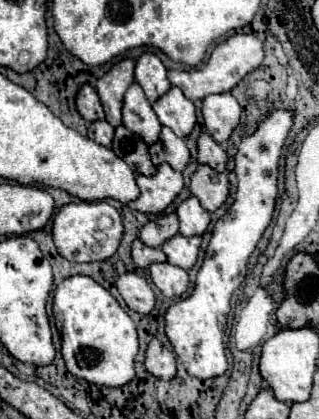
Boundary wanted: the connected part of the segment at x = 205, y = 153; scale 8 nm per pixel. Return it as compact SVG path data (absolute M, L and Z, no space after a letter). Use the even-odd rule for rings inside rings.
M208 132L200 134L200 138L198 138L198 162L200 164L208 164L216 172L224 172L226 170L228 156L226 156L224 148Z

